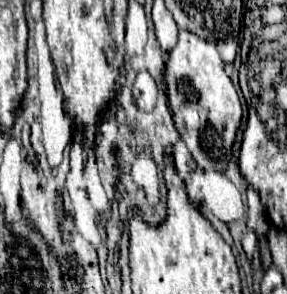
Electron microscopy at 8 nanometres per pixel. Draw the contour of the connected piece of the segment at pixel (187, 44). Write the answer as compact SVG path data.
M180 30L178 44L170 50L164 68L164 88L174 112L174 124L202 170L224 172L232 158L232 146L242 122L242 104L232 80L224 72L224 62L214 44Z

